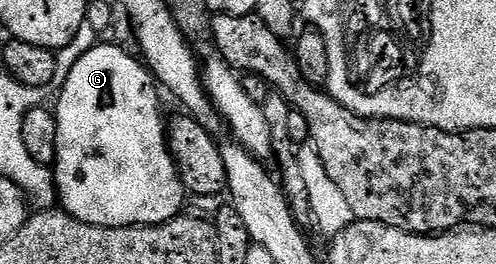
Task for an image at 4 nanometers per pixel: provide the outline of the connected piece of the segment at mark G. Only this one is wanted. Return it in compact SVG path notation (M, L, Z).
M98 44L88 49L71 66L58 96L52 171L60 208L80 222L101 228L163 224L183 211L184 189L174 156L170 153L168 128L164 116L162 120L162 104L158 101L159 89L150 69L137 55L134 56L114 44Z

